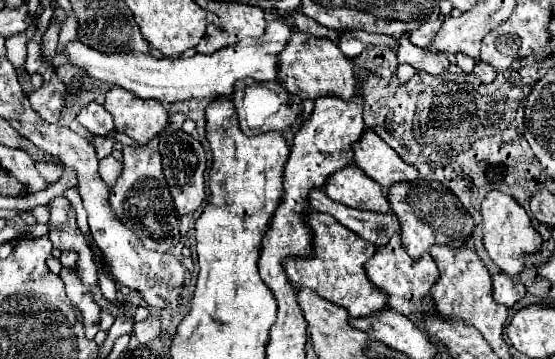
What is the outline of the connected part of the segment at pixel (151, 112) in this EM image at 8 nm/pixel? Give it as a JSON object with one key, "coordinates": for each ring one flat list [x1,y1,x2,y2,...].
{"coordinates":[[110,87,104,107,114,117,116,131,126,133,140,145,158,137,158,133,168,125,168,111,162,103,140,99,122,87]]}

